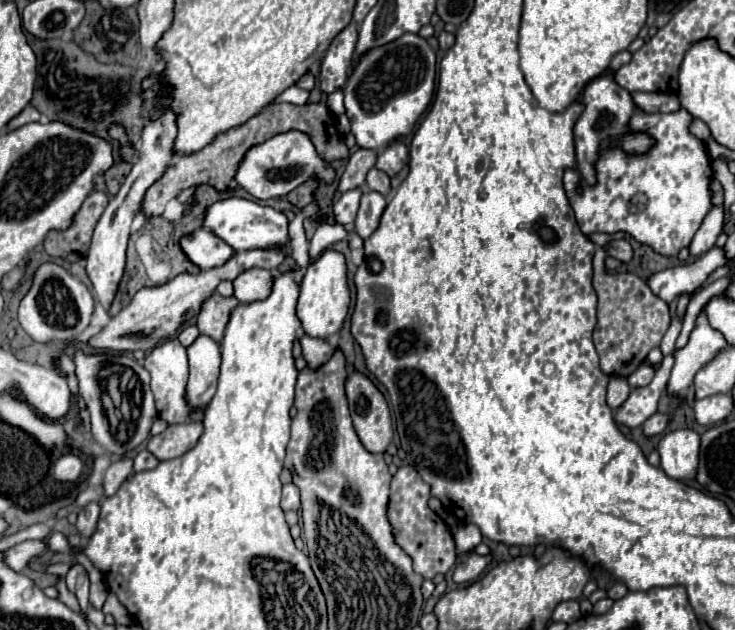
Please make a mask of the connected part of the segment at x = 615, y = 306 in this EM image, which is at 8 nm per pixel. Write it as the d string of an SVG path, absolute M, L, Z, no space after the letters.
M595 254L593 270L595 270L593 288L595 288L597 298L599 298L599 302L597 302L597 328L593 332L593 342L595 342L597 354L601 358L601 370L607 376L629 376L647 358L649 350L659 346L663 334L667 332L669 322L671 322L669 306L661 298L655 298L655 294L651 294L651 290L647 290L647 284L639 276L629 274L629 272L607 272L603 258L597 260L597 254Z

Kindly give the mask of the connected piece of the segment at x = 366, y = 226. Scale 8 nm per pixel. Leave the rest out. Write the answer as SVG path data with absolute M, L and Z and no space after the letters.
M373 190L363 192L361 204L357 210L357 220L355 220L355 232L361 238L369 238L377 230L385 206L387 206L387 200L379 192L373 192Z

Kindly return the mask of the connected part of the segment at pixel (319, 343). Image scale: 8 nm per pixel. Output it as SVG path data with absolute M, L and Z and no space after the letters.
M303 336L301 346L303 346L303 358L307 362L307 368L311 368L311 370L321 368L333 356L333 352L337 350L327 340L311 338L311 336Z

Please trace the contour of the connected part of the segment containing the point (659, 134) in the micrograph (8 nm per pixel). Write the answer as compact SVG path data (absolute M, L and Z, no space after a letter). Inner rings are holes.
M687 110L673 114L635 114L631 118L631 130L643 130L655 138L655 146L647 154L625 156L623 150L609 148L607 142L603 142L601 158L595 164L595 186L581 184L575 170L565 172L565 190L569 192L579 228L585 234L615 234L623 230L637 242L665 256L677 256L681 248L689 246L707 210L711 210L709 186L713 176L705 142L689 132L691 120L693 116ZM577 186L583 188L581 194L577 194ZM633 200L637 202L633 204Z

